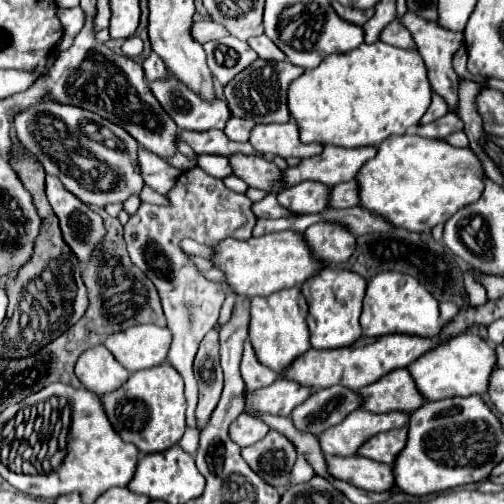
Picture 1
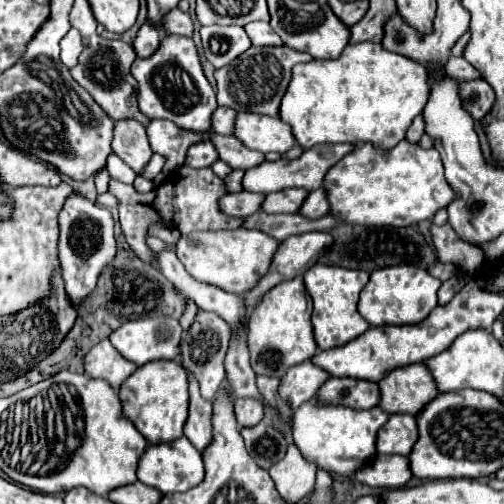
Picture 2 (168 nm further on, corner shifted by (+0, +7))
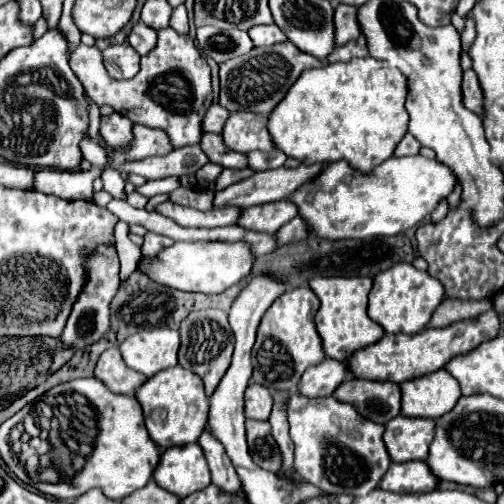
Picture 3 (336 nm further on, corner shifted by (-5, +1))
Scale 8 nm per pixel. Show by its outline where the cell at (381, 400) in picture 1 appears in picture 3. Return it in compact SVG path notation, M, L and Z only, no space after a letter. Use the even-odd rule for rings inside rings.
M446 369L404 381L400 387L402 387L402 415L408 417L438 419L444 413L452 411L452 407L462 397L460 385Z

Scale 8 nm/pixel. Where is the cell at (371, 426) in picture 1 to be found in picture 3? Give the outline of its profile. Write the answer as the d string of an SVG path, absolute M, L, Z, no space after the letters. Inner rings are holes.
M294 393L288 397L288 423L290 423L290 439L294 443L294 467L298 471L298 475L320 487L322 491L330 493L330 495L366 495L370 491L374 491L380 483L380 479L384 477L384 473L388 471L392 459L384 447L382 435L384 435L384 425L378 425L370 419L362 419L362 415L350 405L350 403L342 403L338 399L334 399L332 395L328 397L316 397L316 399L308 399L300 393Z

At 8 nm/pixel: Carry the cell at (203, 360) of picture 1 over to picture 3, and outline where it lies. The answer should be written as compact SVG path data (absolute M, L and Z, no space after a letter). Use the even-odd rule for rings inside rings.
M200 309L190 311L188 317L180 323L180 349L178 349L178 365L192 367L204 381L206 395L210 397L226 369L230 367L230 357L234 349L234 335L228 323L228 315L222 309Z

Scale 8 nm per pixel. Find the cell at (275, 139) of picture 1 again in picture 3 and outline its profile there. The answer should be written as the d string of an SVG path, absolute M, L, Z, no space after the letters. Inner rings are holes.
M252 111L230 113L222 129L224 145L244 155L254 149L260 149L260 151L274 149L276 145L272 143L272 137L268 135L266 121L268 119L264 115L256 115Z

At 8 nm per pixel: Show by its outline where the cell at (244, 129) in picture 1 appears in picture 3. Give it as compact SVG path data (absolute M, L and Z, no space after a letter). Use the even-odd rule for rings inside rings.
M212 103L212 107L208 107L208 111L204 113L202 129L210 131L210 133L220 133L226 119L228 119L228 111L224 107L220 107L218 103Z

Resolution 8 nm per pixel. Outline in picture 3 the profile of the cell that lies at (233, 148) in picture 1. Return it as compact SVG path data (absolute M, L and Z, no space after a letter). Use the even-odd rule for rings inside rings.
M134 125L132 127L132 143L128 143L128 147L122 147L120 151L120 157L124 161L140 161L140 159L146 159L146 157L156 157L156 155L168 155L172 151L170 147L170 141L168 141L168 135L160 129L150 129L150 127L144 127L144 125Z

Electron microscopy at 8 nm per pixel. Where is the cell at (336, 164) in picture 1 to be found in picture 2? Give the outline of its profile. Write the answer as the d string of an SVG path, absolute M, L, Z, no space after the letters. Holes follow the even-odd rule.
M313 145L311 149L305 149L303 155L299 159L279 159L279 161L263 161L261 165L245 171L243 177L243 187L245 191L253 191L253 193L275 193L281 189L289 189L289 187L303 187L307 191L311 189L319 189L323 185L323 177L327 175L327 169L331 169L331 165L335 165L335 161L341 161L347 153L351 153L351 145Z

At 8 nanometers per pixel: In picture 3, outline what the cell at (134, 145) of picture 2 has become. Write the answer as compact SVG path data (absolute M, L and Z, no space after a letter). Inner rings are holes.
M120 113L102 117L100 135L112 149L120 149L120 147L128 145L128 141L132 139L132 121Z

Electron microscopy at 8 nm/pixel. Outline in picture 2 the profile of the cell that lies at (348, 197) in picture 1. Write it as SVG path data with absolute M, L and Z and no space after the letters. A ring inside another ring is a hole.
M323 187L315 189L307 195L307 199L301 205L299 213L303 213L309 219L317 219L317 217L327 215L327 193L323 193Z

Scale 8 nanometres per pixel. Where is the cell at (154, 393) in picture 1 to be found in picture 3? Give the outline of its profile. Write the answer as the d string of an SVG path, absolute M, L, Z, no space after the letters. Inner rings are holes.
M180 365L172 369L164 369L156 373L154 377L150 377L144 385L136 389L136 399L142 405L144 423L146 423L150 439L162 449L196 443L202 431L206 429L208 397L204 393L202 379Z

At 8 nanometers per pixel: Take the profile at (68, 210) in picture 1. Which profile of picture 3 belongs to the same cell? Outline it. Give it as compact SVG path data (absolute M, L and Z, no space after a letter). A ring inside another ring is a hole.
M98 247L96 253L92 255L92 259L86 263L86 267L88 267L88 281L80 293L80 299L74 303L72 313L66 321L66 327L60 335L62 347L72 349L72 351L96 343L110 329L110 303L112 303L112 299L118 291L118 285L120 285L120 279L118 279L120 261L118 261L116 249Z

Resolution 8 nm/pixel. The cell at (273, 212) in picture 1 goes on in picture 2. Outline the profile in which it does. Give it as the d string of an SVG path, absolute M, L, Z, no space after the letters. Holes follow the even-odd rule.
M227 193L219 199L219 207L223 213L233 217L249 217L251 213L259 211L259 205L263 203L261 193Z

